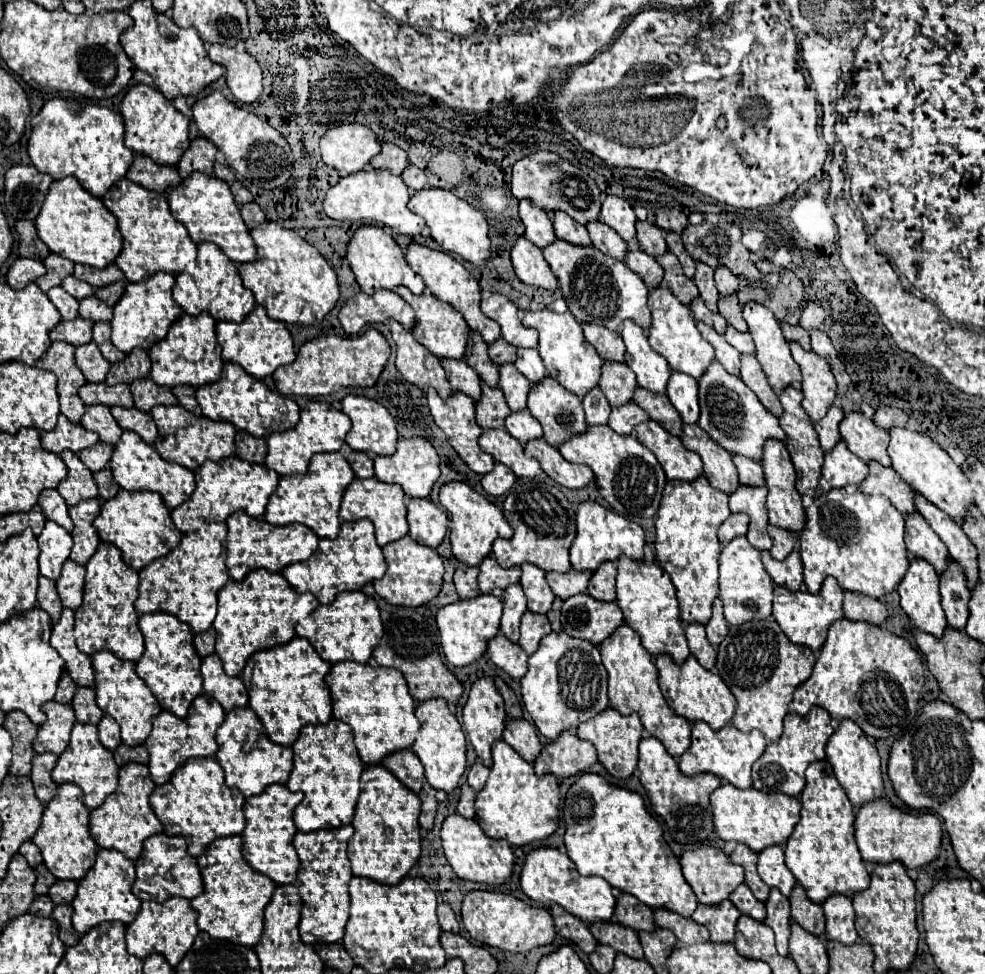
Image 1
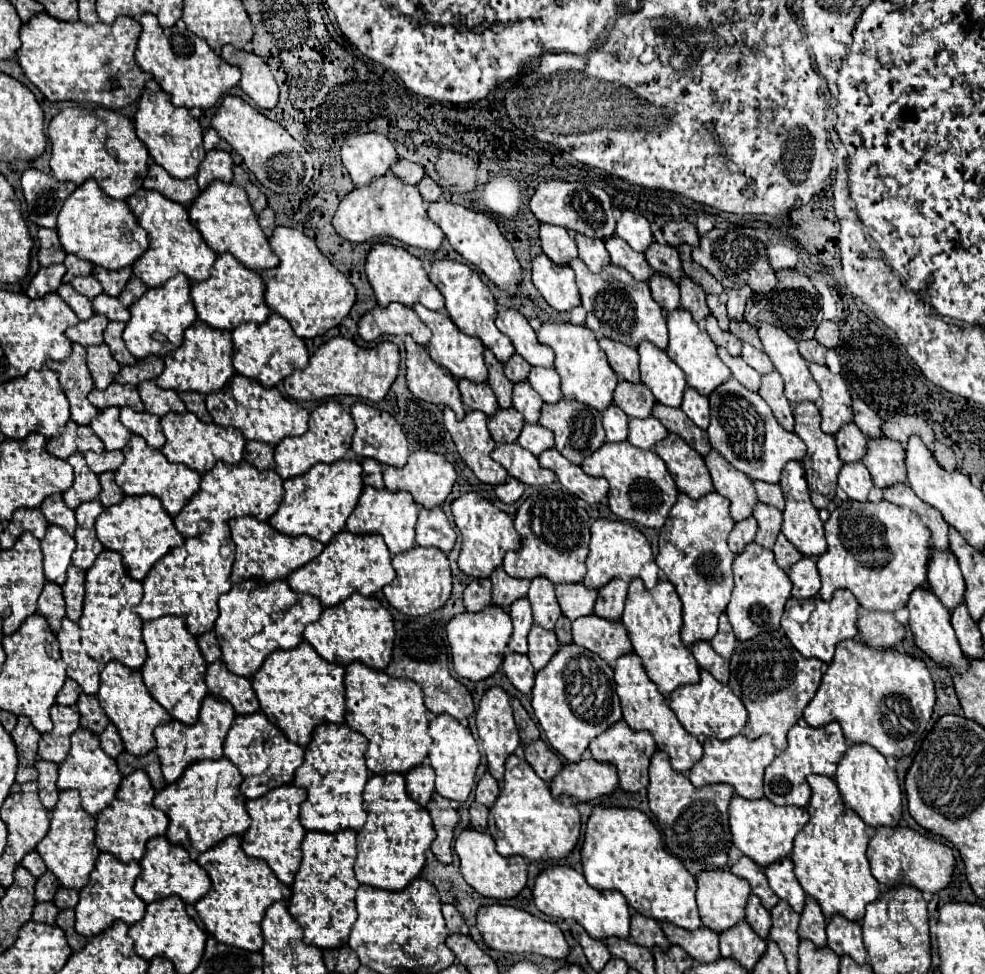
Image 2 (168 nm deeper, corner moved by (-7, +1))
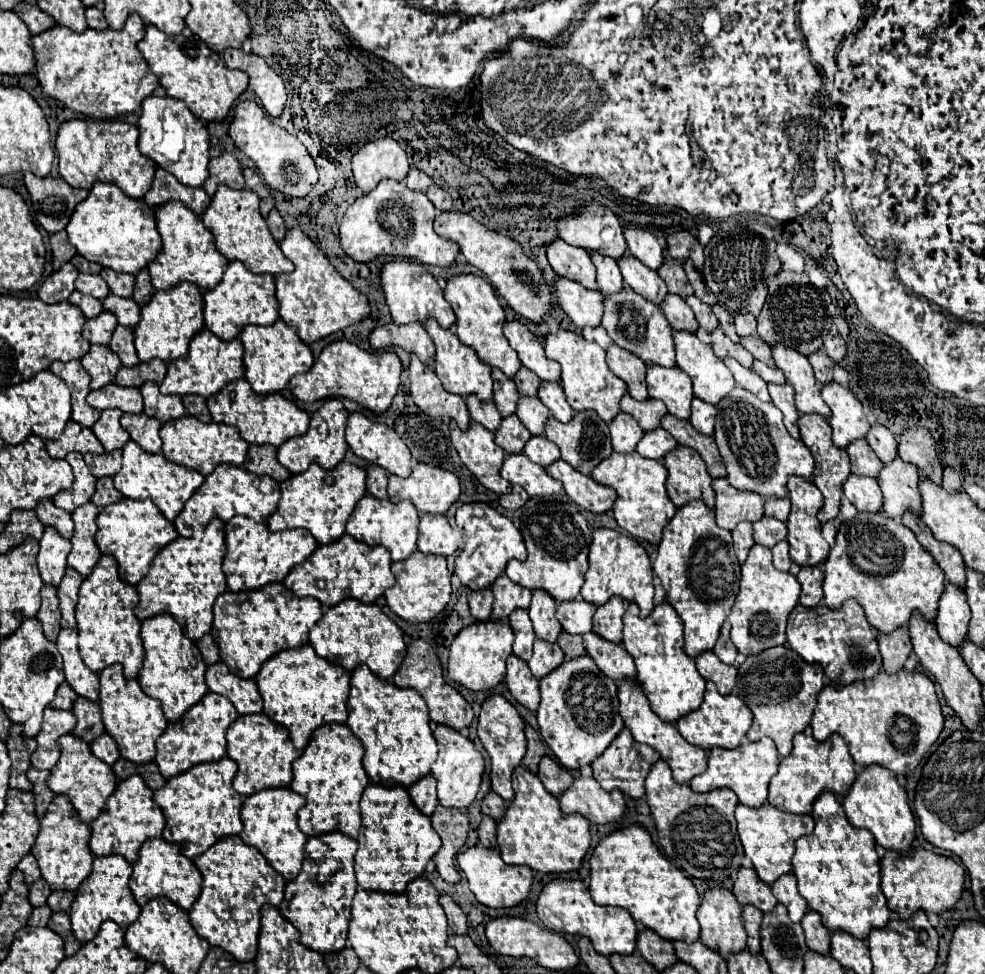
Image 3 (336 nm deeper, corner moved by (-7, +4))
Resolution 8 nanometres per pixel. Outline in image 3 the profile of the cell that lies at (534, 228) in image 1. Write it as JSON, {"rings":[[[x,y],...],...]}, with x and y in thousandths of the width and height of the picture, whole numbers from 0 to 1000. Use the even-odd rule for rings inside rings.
{"rings":[[[563,245],[555,256],[555,266],[568,284],[586,289],[600,299],[606,297],[604,272],[596,258],[590,258],[588,254],[582,254],[572,245]]]}

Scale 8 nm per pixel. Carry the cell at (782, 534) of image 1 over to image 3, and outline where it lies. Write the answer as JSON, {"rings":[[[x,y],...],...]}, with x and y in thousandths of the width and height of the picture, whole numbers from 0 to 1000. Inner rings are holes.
{"rings":[[[793,555],[793,557],[789,557],[783,566],[785,566],[785,580],[787,580],[787,584],[791,584],[791,586],[801,586],[801,582],[803,582],[801,557],[799,557],[799,555]]]}

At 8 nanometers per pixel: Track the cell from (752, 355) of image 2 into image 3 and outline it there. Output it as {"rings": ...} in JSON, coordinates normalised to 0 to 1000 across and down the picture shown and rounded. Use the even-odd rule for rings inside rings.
{"rings":[[[766,371],[764,381],[777,391],[777,393],[797,393],[797,385],[791,379],[783,379],[773,371]]]}

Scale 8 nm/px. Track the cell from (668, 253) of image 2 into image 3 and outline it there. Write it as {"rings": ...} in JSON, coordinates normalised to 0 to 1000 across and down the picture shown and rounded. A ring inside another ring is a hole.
{"rings":[[[675,266],[675,274],[671,274],[671,278],[667,278],[667,280],[677,291],[679,301],[689,303],[693,307],[699,305],[699,303],[704,303],[704,295],[699,293],[697,282],[695,282],[695,278],[693,278],[693,274],[691,274],[689,268]]]}

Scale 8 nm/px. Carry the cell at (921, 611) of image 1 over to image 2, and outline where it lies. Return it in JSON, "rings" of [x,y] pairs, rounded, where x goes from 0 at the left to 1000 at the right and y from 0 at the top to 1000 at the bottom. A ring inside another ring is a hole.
{"rings":[[[931,604],[925,612],[923,612],[923,618],[921,618],[921,626],[923,626],[923,645],[929,653],[929,659],[931,663],[941,671],[945,674],[949,680],[953,680],[955,684],[959,686],[968,686],[970,690],[976,690],[976,688],[982,688],[982,680],[980,680],[980,674],[972,661],[972,655],[970,655],[970,647],[965,643],[965,628],[957,622],[957,618],[943,606],[943,604]]]}

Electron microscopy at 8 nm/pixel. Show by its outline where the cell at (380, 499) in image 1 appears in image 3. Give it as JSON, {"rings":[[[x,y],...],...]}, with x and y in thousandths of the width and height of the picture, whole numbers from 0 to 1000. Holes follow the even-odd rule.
{"rings":[[[371,508],[362,518],[358,529],[352,535],[352,547],[360,551],[362,555],[369,555],[373,560],[389,560],[399,576],[413,574],[419,566],[423,566],[423,545],[425,545],[425,529],[419,516],[395,516],[379,512],[377,508]]]}

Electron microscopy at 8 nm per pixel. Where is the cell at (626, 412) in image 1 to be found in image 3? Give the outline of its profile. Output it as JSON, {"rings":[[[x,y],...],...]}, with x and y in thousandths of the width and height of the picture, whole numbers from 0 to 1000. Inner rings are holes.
{"rings":[[[671,438],[667,443],[663,443],[663,447],[653,447],[651,455],[647,457],[647,465],[651,469],[665,471],[665,473],[673,471],[683,461],[687,461],[687,453]]]}

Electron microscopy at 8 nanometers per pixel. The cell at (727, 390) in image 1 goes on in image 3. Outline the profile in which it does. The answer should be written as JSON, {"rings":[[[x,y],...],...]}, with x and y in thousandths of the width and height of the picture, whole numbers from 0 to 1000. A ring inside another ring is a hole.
{"rings":[[[746,397],[728,416],[728,438],[726,455],[738,479],[738,494],[752,504],[764,504],[777,512],[801,510],[799,492],[803,488],[823,494],[825,490],[825,467],[815,453],[805,451],[795,436],[795,426],[785,414],[777,414],[766,406],[760,406],[754,397]]]}

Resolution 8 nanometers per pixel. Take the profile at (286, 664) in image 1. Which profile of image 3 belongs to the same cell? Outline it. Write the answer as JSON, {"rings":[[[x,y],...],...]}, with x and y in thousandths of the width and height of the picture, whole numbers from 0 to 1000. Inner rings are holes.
{"rings":[[[316,662],[302,666],[289,666],[267,681],[259,695],[263,711],[267,716],[267,732],[279,742],[285,742],[302,769],[310,769],[316,753],[330,742],[352,740],[352,716],[354,716],[354,691],[326,677]]]}

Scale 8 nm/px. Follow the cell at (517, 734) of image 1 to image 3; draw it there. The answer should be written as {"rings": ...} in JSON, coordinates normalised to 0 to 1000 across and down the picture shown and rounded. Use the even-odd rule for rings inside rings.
{"rings":[[[553,777],[547,783],[547,800],[553,806],[553,810],[563,816],[565,820],[572,816],[572,812],[576,812],[576,808],[582,804],[582,796],[572,790],[565,781],[561,781],[559,777]]]}

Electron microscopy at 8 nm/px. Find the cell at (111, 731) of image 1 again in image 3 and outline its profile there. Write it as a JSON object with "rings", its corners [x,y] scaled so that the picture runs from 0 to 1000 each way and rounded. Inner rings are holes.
{"rings":[[[109,753],[101,755],[101,757],[92,763],[92,771],[94,771],[96,777],[101,777],[103,781],[107,781],[109,785],[115,785],[115,783],[121,779],[119,765],[117,765],[117,761],[115,761]]]}

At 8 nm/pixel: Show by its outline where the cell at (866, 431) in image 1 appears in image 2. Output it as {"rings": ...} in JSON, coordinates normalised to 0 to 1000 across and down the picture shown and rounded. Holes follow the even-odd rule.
{"rings":[[[901,448],[880,450],[880,464],[874,474],[886,489],[888,499],[898,501],[907,495],[919,495],[919,460]]]}

